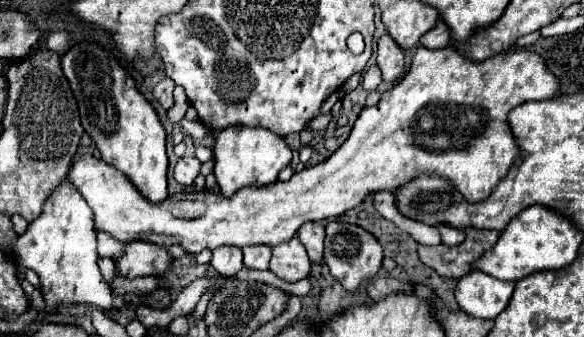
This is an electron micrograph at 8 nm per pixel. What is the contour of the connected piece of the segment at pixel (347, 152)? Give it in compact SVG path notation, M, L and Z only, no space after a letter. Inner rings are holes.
M451 46L441 50L419 48L403 80L391 90L383 92L379 104L363 108L343 146L325 162L305 168L299 174L293 174L287 182L275 182L271 186L247 186L229 198L213 194L209 190L187 190L169 196L163 204L149 204L149 200L143 198L137 188L133 188L133 184L127 180L127 176L123 176L123 172L115 170L103 160L93 158L91 154L85 154L77 162L73 162L69 178L93 210L95 228L113 234L121 242L141 240L157 246L177 244L183 246L187 254L199 254L205 248L215 250L219 246L277 246L279 242L291 240L301 228L301 224L333 220L361 204L361 200L367 198L371 192L395 190L397 186L415 178L419 172L431 172L451 180L453 186L469 202L479 202L487 198L497 186L497 182L505 178L513 160L519 156L519 148L507 126L507 114L523 102L551 98L557 94L557 90L559 80L547 70L545 62L535 52L503 52L483 62L473 62Z

